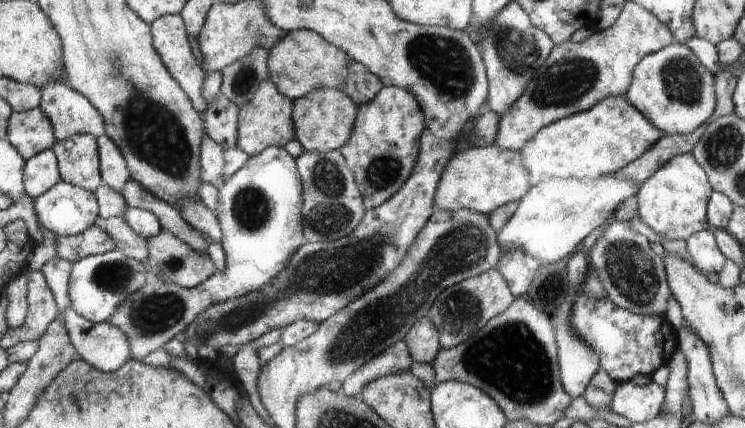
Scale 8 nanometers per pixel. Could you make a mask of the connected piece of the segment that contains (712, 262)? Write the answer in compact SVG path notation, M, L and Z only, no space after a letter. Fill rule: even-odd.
M710 228L694 233L685 241L689 258L698 271L704 274L720 274L728 260L716 244Z

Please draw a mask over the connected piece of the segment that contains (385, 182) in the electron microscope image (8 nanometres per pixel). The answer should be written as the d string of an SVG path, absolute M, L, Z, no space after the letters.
M384 86L373 98L361 106L361 114L358 119L358 126L354 126L354 138L340 149L346 166L354 174L354 180L362 192L364 208L366 211L374 210L377 206L384 204L389 198L402 188L413 172L420 156L420 140L425 132L425 113L421 109L417 97L410 94L410 91L395 86Z

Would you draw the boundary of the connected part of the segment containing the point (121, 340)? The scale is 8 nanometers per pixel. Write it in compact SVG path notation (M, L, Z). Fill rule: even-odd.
M73 306L64 312L64 322L81 359L98 370L116 372L133 356L129 336L118 326L90 322Z

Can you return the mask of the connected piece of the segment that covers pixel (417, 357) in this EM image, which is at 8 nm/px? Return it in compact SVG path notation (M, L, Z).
M429 316L421 318L410 328L405 336L413 362L430 364L440 352L439 336Z

